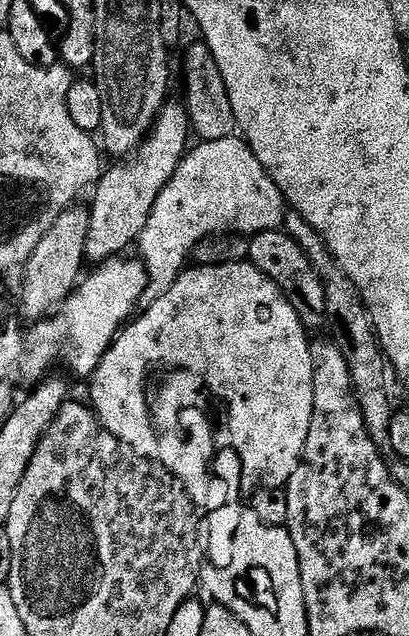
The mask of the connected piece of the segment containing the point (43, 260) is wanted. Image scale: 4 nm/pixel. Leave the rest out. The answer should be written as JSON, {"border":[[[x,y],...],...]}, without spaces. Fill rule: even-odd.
{"border":[[[47,232],[23,268],[25,284],[21,287],[21,318],[26,321],[44,321],[56,315],[65,300],[73,294],[82,274],[81,263],[85,262],[85,235],[53,235]]]}

